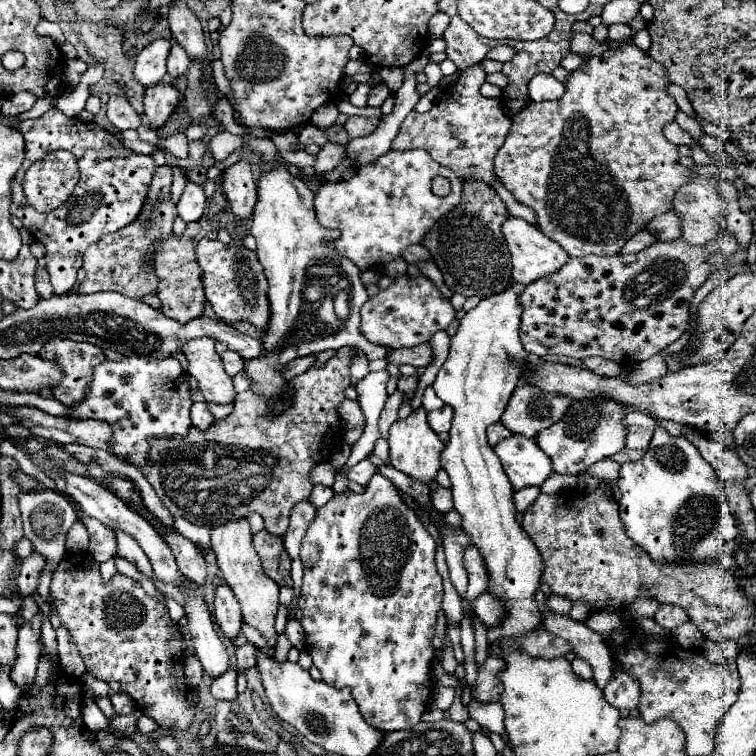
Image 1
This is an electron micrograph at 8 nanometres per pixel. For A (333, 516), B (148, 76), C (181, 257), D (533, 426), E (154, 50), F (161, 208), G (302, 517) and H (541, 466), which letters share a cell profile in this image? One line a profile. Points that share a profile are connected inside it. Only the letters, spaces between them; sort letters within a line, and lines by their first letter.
A
B E
C
D
F
G
H

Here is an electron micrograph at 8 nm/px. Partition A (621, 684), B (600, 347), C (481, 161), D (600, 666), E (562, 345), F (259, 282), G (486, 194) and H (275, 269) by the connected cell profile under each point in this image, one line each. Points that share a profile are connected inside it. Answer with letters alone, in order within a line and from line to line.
A
B E
C
D
F
G
H

